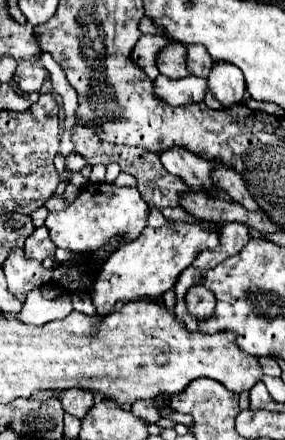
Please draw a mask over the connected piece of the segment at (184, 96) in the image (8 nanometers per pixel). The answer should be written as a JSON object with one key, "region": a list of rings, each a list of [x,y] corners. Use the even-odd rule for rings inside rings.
{"region":[[[161,74],[155,78],[155,94],[173,106],[203,102],[205,92],[207,92],[205,78],[187,76],[181,80],[169,80],[167,76]]]}

